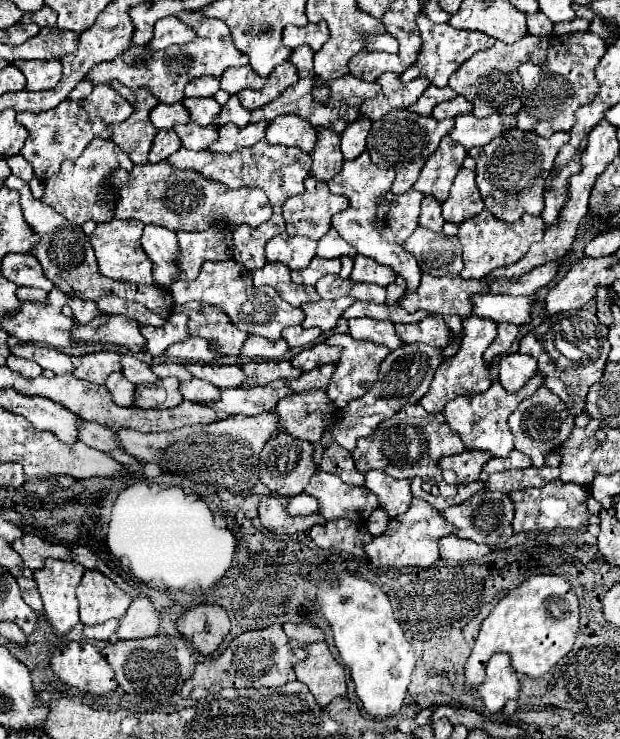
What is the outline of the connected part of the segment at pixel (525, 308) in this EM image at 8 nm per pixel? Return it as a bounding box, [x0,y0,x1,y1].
[473,294,535,326]

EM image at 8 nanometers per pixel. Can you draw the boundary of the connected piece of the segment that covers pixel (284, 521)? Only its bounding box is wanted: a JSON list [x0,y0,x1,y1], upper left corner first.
[259,496,327,534]

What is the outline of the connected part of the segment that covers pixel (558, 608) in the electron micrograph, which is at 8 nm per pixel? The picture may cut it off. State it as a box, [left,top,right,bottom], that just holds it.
[465,574,579,688]

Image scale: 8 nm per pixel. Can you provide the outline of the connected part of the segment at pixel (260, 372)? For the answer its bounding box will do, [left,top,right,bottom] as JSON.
[243,362,303,388]

